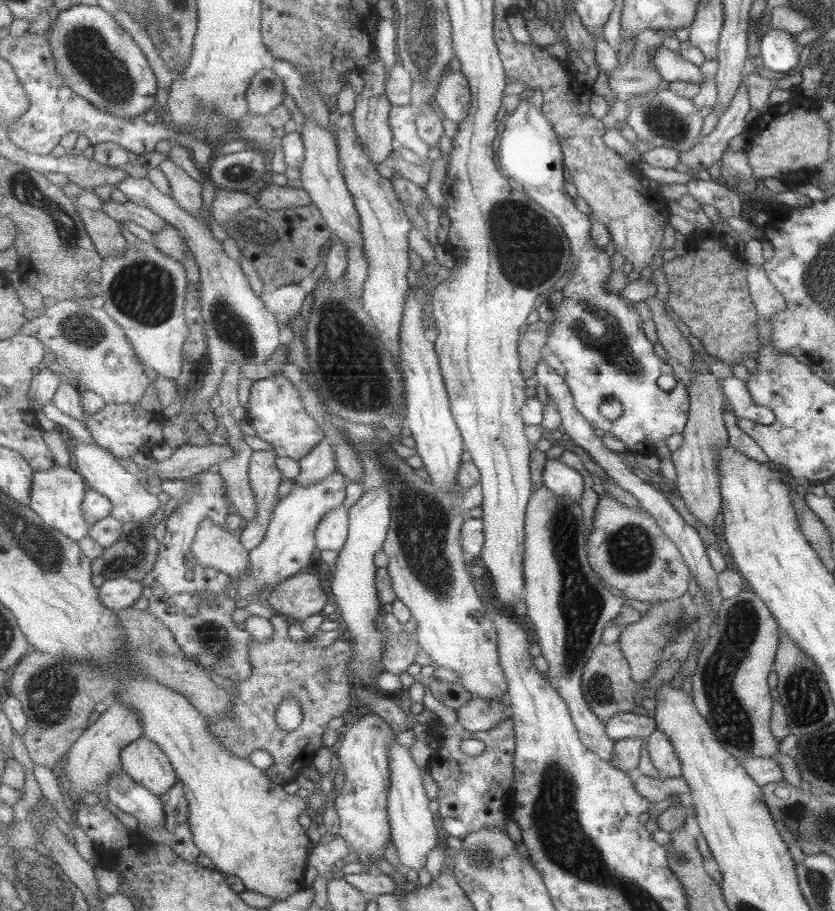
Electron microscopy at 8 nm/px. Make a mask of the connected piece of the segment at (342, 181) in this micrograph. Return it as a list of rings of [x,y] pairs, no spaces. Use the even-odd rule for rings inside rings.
[[[305,118],[301,134],[305,143],[305,164],[300,169],[302,189],[307,190],[311,199],[319,206],[327,224],[333,230],[336,240],[343,240],[349,248],[349,268],[347,273],[347,286],[353,298],[364,296],[365,282],[369,278],[369,259],[365,255],[365,239],[361,224],[361,215],[357,210],[354,194],[346,184],[346,177],[340,166],[338,142],[328,129],[321,127],[312,119]]]

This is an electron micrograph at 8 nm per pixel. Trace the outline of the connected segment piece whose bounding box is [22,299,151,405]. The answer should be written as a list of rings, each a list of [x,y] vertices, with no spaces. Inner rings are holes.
[[[72,299],[49,302],[47,312],[39,318],[27,321],[22,334],[42,340],[55,354],[58,364],[65,367],[65,372],[76,375],[81,379],[82,388],[99,393],[109,405],[139,403],[147,388],[151,386],[151,378],[145,374],[145,364],[138,357],[123,326],[118,324],[103,306],[94,308],[88,301],[77,303]]]

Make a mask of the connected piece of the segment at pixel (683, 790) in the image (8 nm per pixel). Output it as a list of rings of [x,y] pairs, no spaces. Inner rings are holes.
[[[635,771],[629,774],[629,777],[633,780],[635,791],[651,800],[652,804],[666,799],[669,794],[681,794],[684,797],[689,790],[683,777],[651,778]]]

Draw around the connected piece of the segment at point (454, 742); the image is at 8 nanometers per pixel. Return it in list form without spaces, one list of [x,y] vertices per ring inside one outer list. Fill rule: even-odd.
[[[437,717],[427,726],[435,745],[434,752],[441,756],[431,760],[431,772],[439,787],[440,812],[437,819],[442,834],[463,839],[483,828],[508,830],[513,790],[518,781],[515,778],[517,736],[514,720],[507,717],[499,725],[481,732],[481,736],[463,728],[458,720],[447,725]],[[472,738],[479,738],[486,744],[484,751],[476,757],[463,752],[465,744],[469,744]]]

